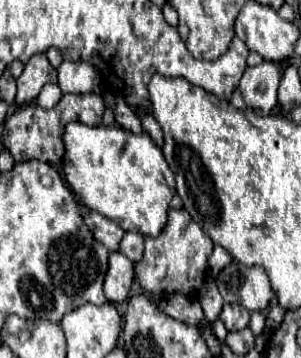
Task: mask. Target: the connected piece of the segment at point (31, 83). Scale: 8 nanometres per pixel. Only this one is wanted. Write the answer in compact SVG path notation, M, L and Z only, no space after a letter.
M34 54L26 66L22 76L16 80L18 84L18 94L16 94L16 104L32 104L34 98L40 94L40 88L46 84L58 82L58 72L56 68L48 62L46 54Z

